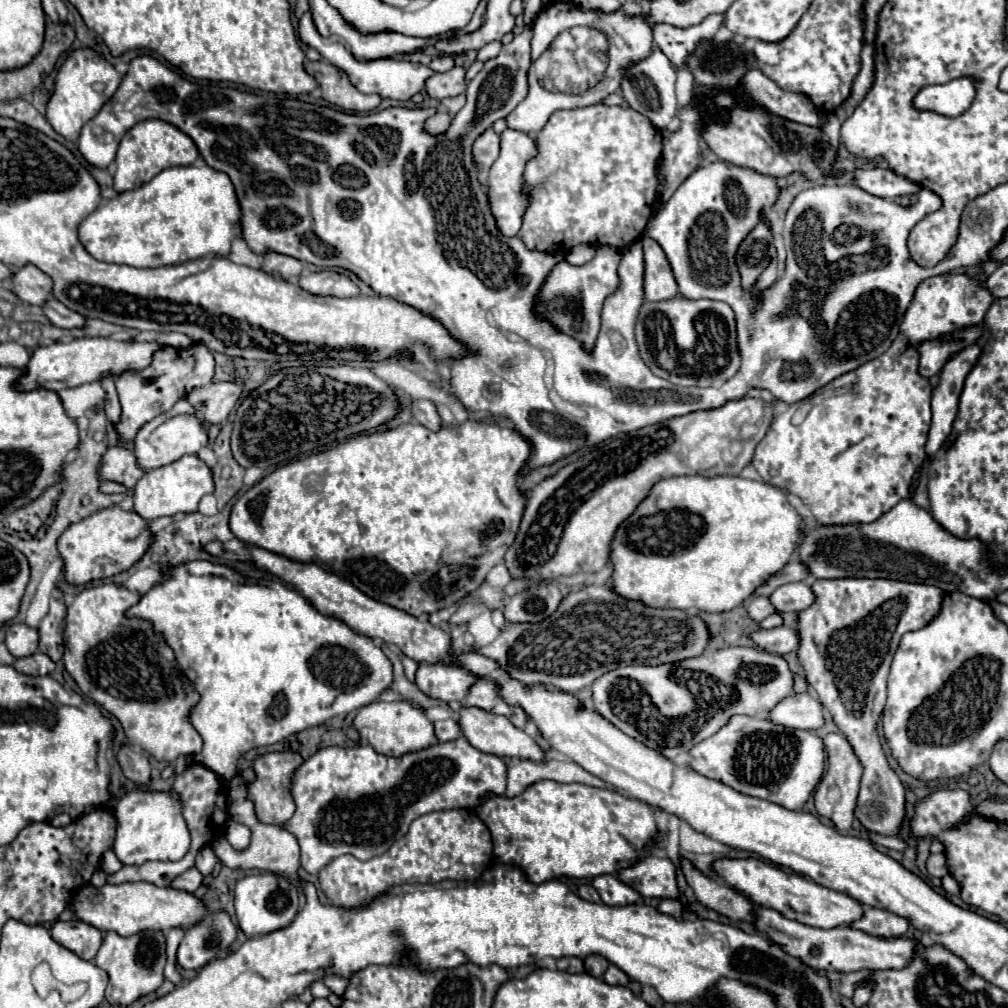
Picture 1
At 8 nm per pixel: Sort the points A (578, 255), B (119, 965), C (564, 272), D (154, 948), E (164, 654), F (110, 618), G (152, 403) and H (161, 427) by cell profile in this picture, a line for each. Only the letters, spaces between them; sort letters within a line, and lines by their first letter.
A
B D
C
E F
G
H

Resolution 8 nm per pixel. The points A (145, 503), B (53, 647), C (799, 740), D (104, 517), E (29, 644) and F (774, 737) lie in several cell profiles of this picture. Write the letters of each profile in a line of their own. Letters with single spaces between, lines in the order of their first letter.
A
B
C F
D
E

